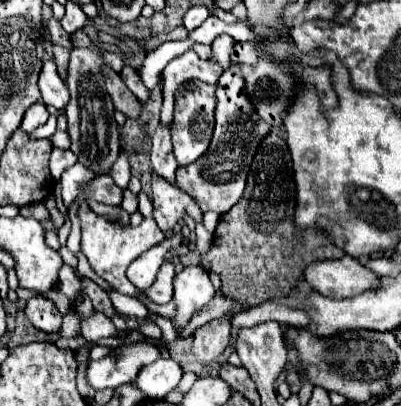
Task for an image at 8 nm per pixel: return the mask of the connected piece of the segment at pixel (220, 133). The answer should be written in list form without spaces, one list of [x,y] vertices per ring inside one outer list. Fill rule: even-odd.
[[[231,64],[231,68],[225,70],[217,82],[215,120],[217,126],[209,150],[205,152],[205,156],[201,156],[201,160],[177,168],[177,186],[189,192],[203,212],[213,210],[223,216],[231,210],[231,206],[239,202],[257,144],[265,134],[271,132],[269,126],[253,112],[253,108],[249,108],[249,98],[245,92],[245,82],[241,80],[239,64]]]

